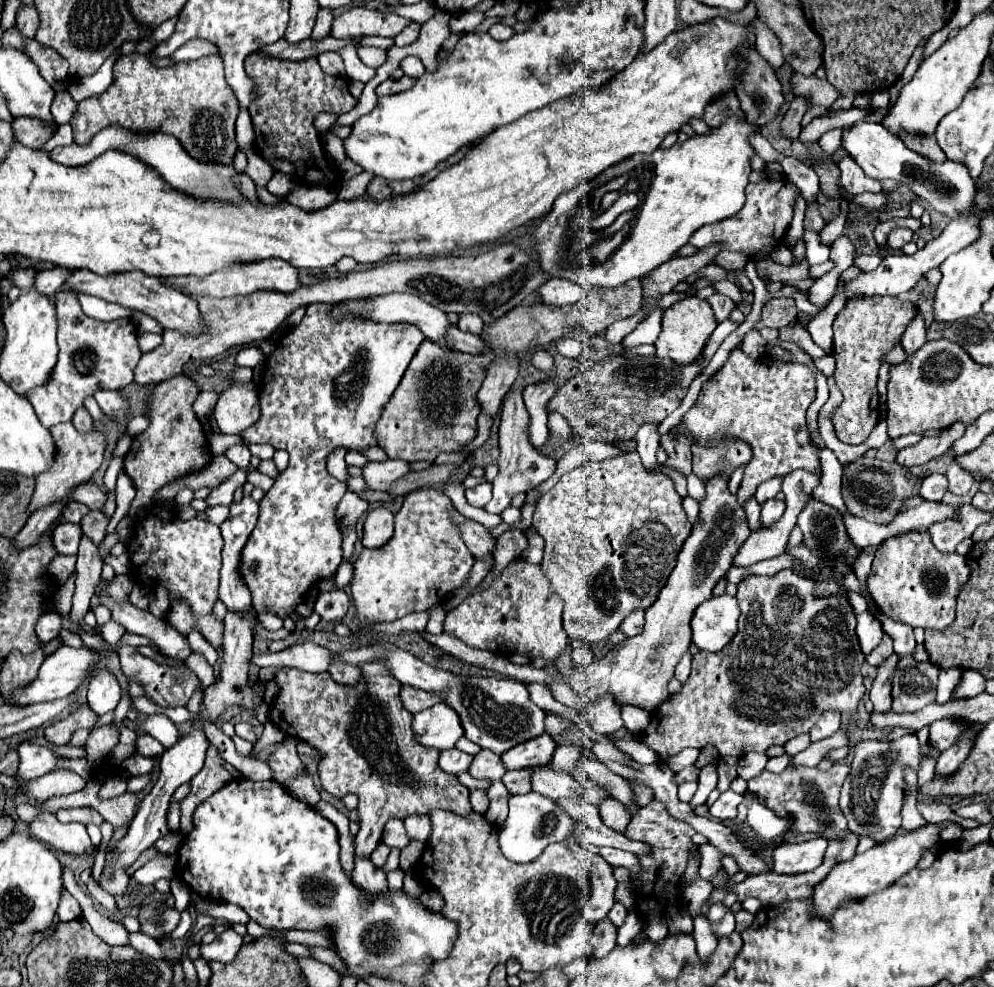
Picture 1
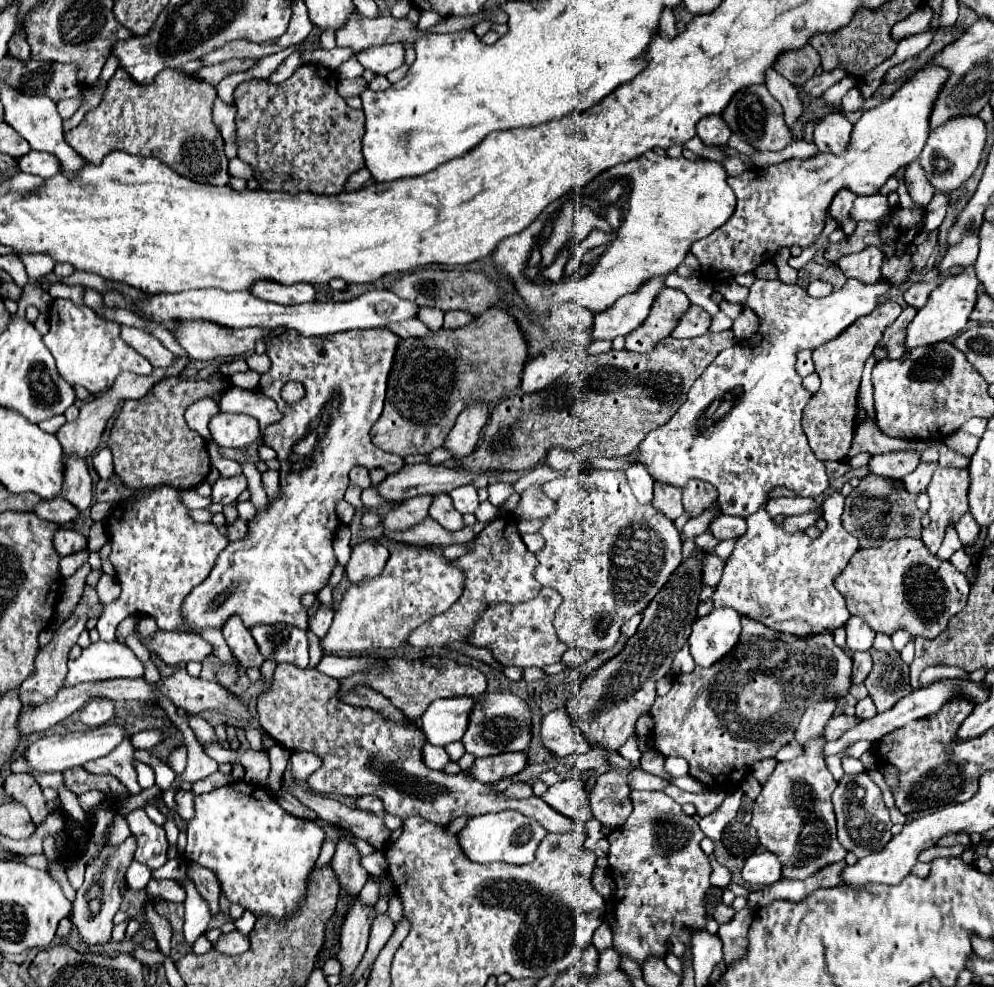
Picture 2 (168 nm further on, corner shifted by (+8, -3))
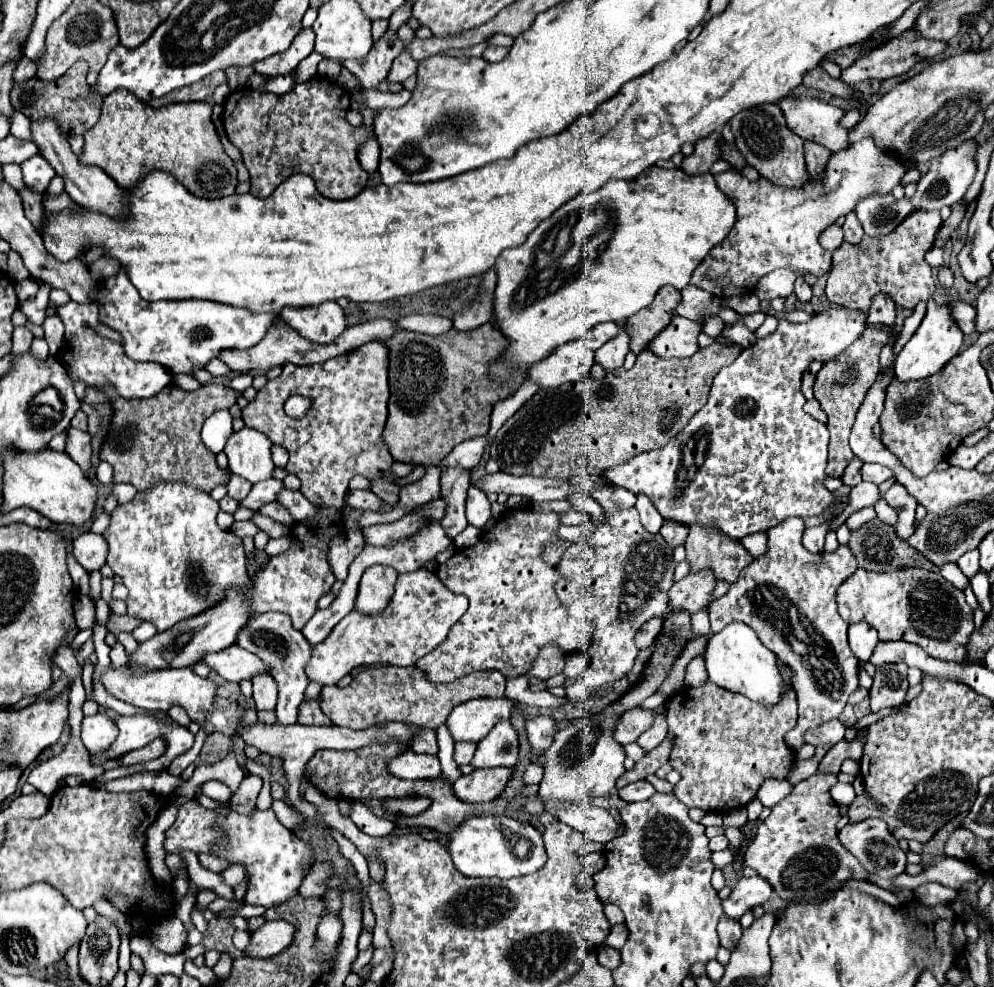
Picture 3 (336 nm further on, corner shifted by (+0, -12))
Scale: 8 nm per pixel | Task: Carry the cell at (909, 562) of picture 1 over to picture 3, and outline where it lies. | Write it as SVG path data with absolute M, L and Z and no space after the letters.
M900 567L888 573L876 573L868 569L856 569L836 591L836 603L838 611L844 617L846 623L860 623L866 621L872 625L880 641L910 641L920 645L928 655L944 661L956 661L956 663L966 663L964 661L964 647L970 639L970 633L974 631L974 613L972 607L966 603L964 591L956 589L950 581L946 581L940 573L920 569L920 567Z

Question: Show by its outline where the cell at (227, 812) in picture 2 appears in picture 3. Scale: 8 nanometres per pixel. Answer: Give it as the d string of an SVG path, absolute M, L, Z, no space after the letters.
M230 807L216 809L216 827L220 837L212 845L212 855L228 859L230 865L242 865L248 875L248 889L244 895L246 905L276 907L286 899L294 897L308 875L314 859L314 849L286 829L274 815L268 811L254 811L254 815L240 815Z

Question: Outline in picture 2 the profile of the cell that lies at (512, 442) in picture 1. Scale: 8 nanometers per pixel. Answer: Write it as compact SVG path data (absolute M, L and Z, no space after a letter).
M482 502L478 506L478 510L474 512L474 516L476 516L478 522L490 522L490 520L494 520L496 514L498 514L498 508L494 508L490 502Z

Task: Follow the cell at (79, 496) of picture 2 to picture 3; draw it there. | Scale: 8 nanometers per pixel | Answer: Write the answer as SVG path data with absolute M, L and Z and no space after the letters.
M74 427L68 429L68 443L66 443L66 453L80 465L80 469L88 475L92 469L90 457L92 457L92 447L90 447L90 435L84 431L76 431Z

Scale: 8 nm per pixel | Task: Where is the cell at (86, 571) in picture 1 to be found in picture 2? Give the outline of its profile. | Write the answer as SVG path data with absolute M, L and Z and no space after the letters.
M86 586L84 594L82 594L82 600L78 602L74 614L62 624L62 628L58 632L54 632L54 640L48 646L40 648L40 652L36 656L36 674L30 676L28 680L24 680L22 686L20 686L20 702L22 702L22 706L38 706L38 704L44 704L44 702L50 702L52 698L56 698L58 690L64 684L64 674L68 672L68 666L66 666L68 650L76 644L76 640L80 636L80 630L84 630L84 626L86 626L86 620L92 618L92 616L98 618L102 614L102 608L104 606L100 604L100 600L96 596L96 590Z

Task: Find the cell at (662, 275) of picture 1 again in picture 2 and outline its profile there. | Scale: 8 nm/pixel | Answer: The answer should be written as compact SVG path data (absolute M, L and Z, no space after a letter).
M654 278L646 282L638 292L618 298L610 310L594 316L594 328L590 332L592 342L614 340L616 336L626 336L636 330L648 316L652 300L664 288L664 278Z

